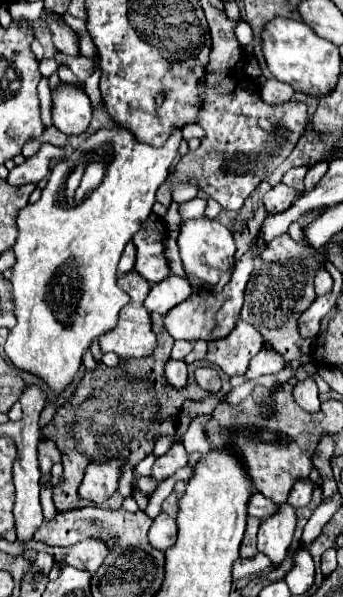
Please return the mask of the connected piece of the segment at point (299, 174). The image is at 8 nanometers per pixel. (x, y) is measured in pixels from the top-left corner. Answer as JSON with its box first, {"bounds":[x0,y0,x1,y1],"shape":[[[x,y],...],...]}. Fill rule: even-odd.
{"bounds":[283,166,307,192],"shape":[[[301,166],[301,168],[291,168],[285,176],[283,176],[283,184],[287,184],[289,188],[295,188],[297,192],[303,192],[303,178],[305,178],[305,172],[307,172],[307,166]]]}

